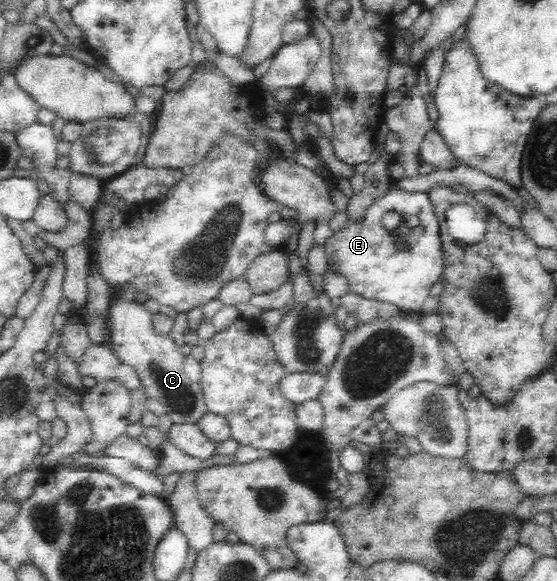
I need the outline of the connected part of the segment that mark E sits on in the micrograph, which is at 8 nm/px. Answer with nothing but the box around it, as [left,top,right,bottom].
[318,181,443,316]

